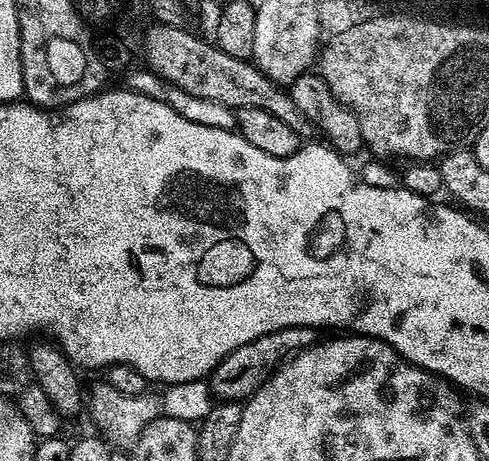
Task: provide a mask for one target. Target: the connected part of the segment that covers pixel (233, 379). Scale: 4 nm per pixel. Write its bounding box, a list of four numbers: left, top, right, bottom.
[210,327,318,401]

